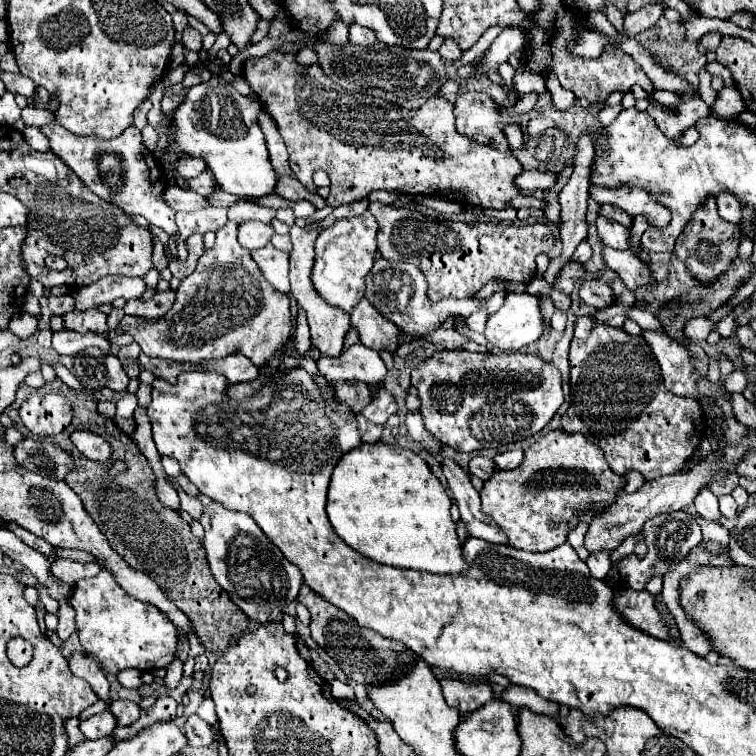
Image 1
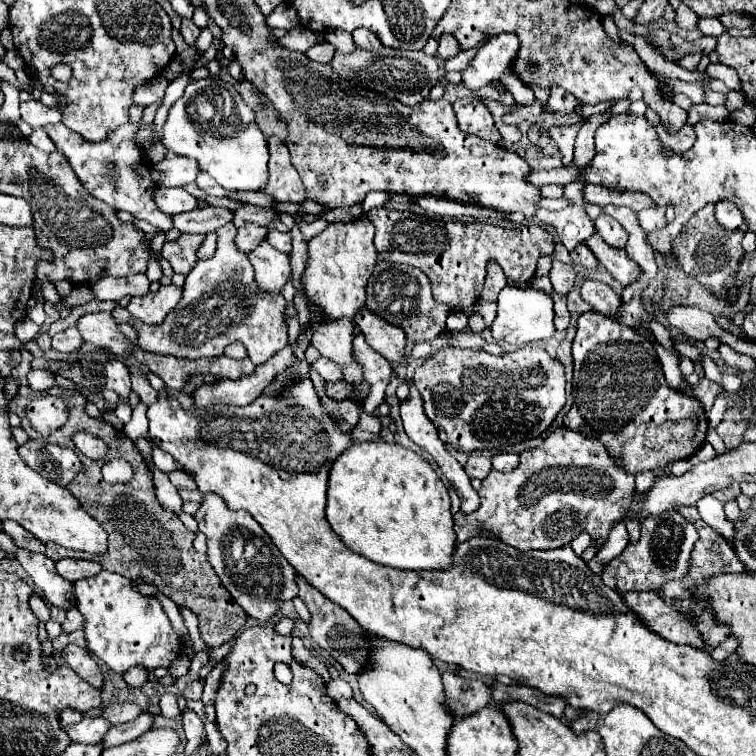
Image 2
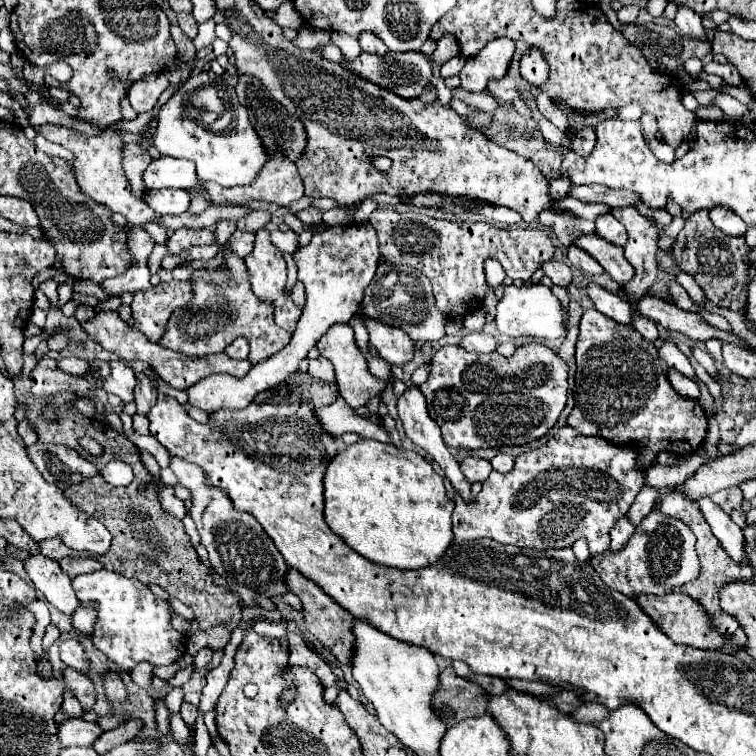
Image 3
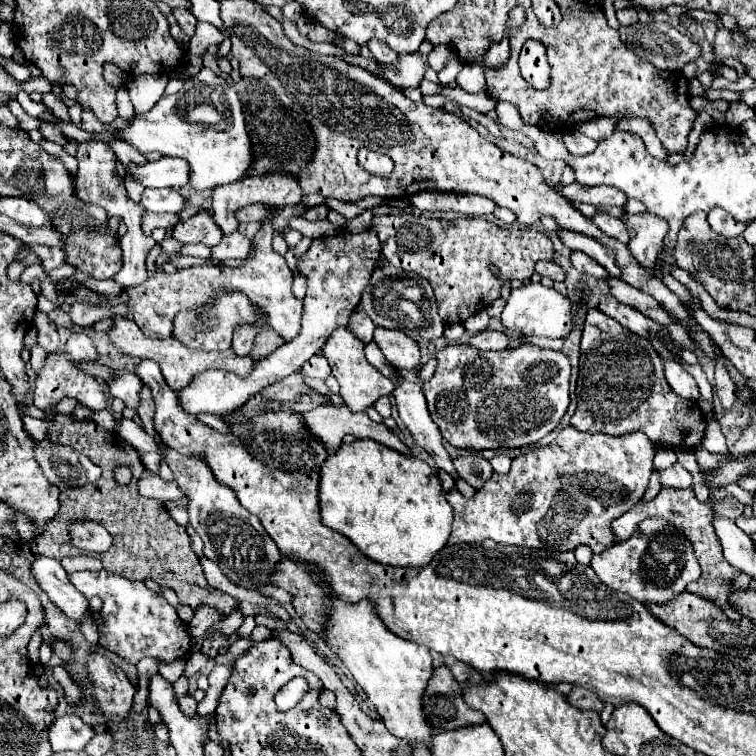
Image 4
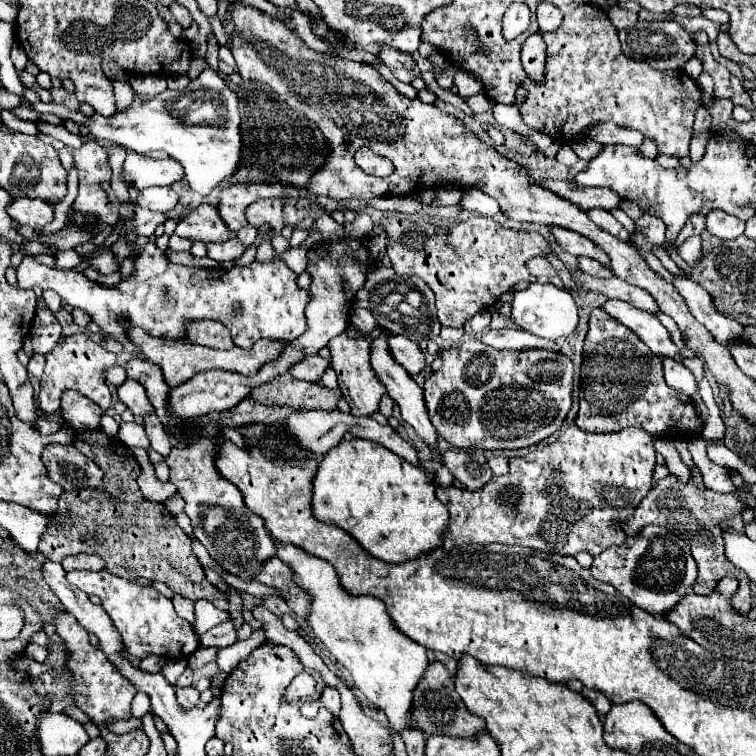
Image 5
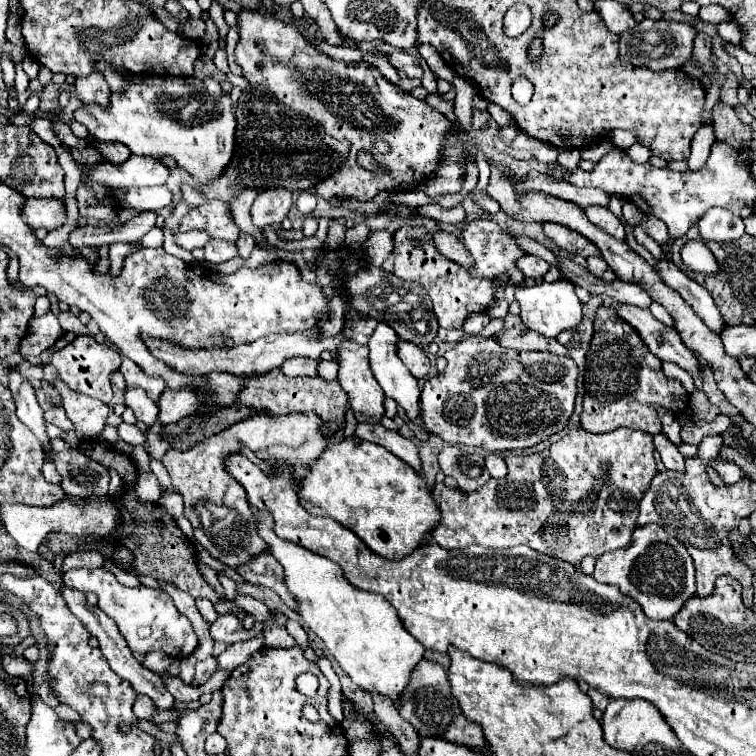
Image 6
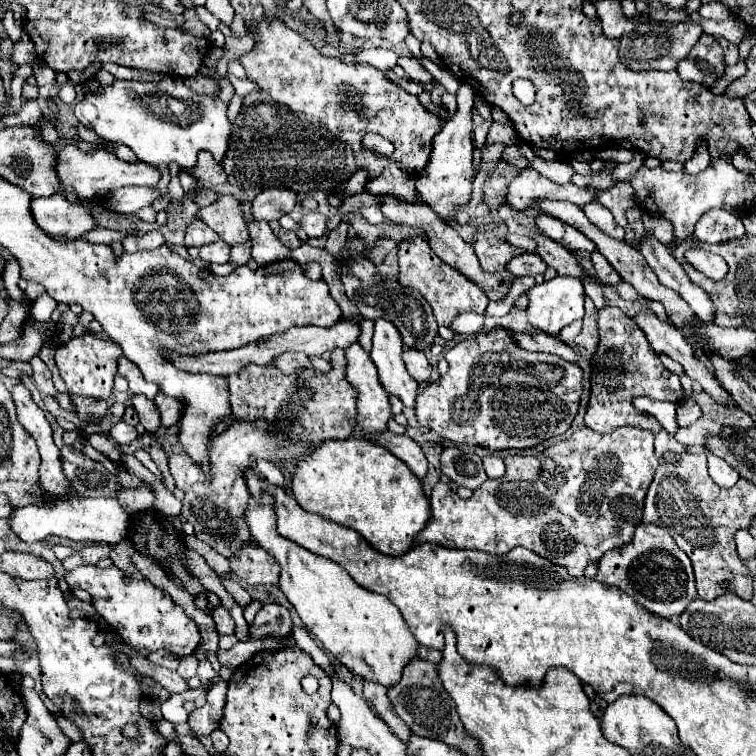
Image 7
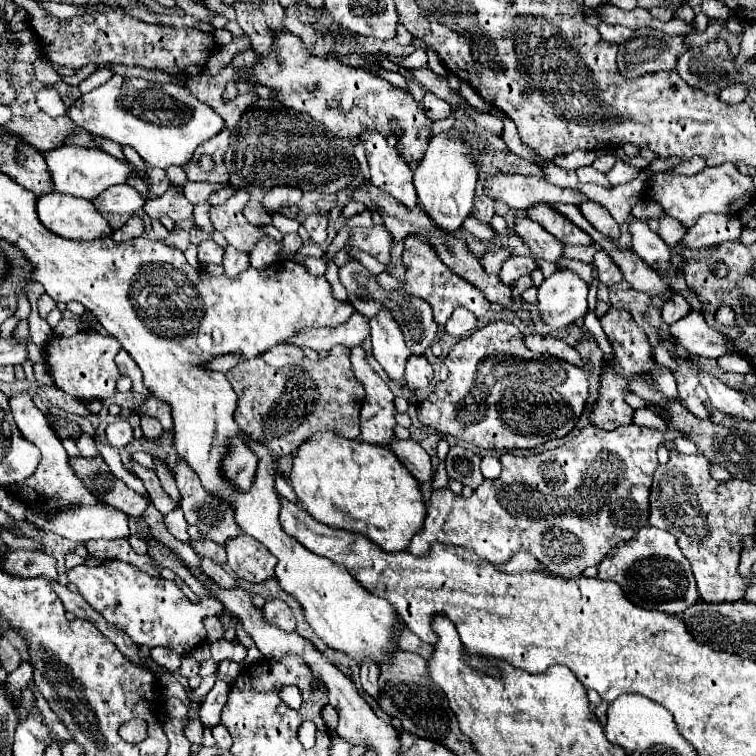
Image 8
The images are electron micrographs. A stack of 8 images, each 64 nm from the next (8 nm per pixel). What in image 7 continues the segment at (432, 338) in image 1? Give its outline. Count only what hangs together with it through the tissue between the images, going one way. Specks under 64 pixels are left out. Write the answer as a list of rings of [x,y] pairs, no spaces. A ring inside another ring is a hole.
[[[522,332],[522,334],[516,334],[516,340],[520,342],[520,346],[524,346],[526,350],[532,350],[532,352],[548,352],[548,354],[556,354],[564,360],[570,360],[570,362],[578,362],[578,356],[576,352],[564,344],[562,340],[554,338],[554,336],[548,336],[544,332],[536,332],[536,334],[528,334],[528,332]]]

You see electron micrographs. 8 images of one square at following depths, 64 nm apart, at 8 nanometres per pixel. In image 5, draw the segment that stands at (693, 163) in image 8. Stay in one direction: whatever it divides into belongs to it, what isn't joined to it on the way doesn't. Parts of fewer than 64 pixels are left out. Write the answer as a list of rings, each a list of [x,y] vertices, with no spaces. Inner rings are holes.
[[[702,130],[702,132],[694,134],[692,144],[690,144],[690,160],[692,160],[692,162],[700,162],[700,156],[704,156],[706,142],[708,142],[710,136],[712,136],[710,130]]]

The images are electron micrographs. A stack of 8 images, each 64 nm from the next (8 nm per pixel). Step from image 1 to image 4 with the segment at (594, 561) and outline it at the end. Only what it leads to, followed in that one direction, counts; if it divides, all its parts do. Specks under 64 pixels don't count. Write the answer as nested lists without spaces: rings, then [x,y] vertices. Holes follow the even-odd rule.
[[[662,488],[660,494],[650,500],[650,502],[638,502],[628,514],[624,514],[622,518],[618,518],[616,522],[612,522],[612,528],[616,532],[616,538],[620,540],[628,540],[634,532],[636,532],[636,526],[640,526],[640,522],[644,518],[668,518],[670,522],[674,522],[676,528],[684,530],[684,534],[688,534],[688,540],[692,542],[694,546],[694,554],[700,562],[700,568],[702,568],[702,576],[694,582],[694,584],[688,584],[686,590],[692,592],[692,594],[698,594],[698,596],[704,596],[708,600],[714,600],[722,606],[724,614],[732,620],[740,620],[742,614],[740,610],[736,610],[736,606],[728,604],[728,596],[732,594],[732,588],[734,590],[746,590],[748,584],[750,584],[750,576],[736,570],[734,566],[730,566],[724,556],[722,556],[722,550],[720,550],[720,540],[716,538],[716,532],[712,530],[712,518],[716,514],[714,510],[714,500],[708,498],[706,502],[700,502],[696,496],[694,496],[694,490],[692,488],[686,488],[686,490],[680,490],[680,488]],[[728,580],[734,580],[734,586],[728,586]]]

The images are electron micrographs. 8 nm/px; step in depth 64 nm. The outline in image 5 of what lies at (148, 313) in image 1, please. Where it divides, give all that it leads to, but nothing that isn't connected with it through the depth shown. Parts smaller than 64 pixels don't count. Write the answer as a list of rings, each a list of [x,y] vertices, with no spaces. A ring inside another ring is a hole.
[[[148,242],[146,248],[138,256],[134,256],[134,266],[136,266],[136,274],[132,274],[130,278],[122,278],[114,286],[104,286],[94,280],[88,280],[84,276],[84,272],[80,272],[80,270],[52,268],[52,266],[38,262],[34,254],[28,254],[22,258],[20,266],[16,268],[16,274],[18,274],[20,288],[40,286],[42,290],[54,290],[62,298],[64,304],[84,310],[100,326],[100,330],[104,334],[108,334],[110,338],[120,342],[124,346],[124,350],[136,354],[136,358],[140,358],[140,360],[146,360],[146,358],[140,354],[140,348],[134,342],[128,342],[128,326],[140,326],[144,332],[148,332],[152,336],[160,336],[160,338],[186,340],[186,320],[218,320],[230,330],[234,344],[238,344],[242,348],[250,348],[258,338],[292,340],[292,338],[298,338],[300,334],[304,334],[304,328],[306,328],[304,310],[312,296],[308,290],[298,286],[296,272],[292,272],[282,260],[272,260],[266,264],[252,262],[250,266],[232,268],[232,270],[188,268],[188,266],[170,262],[168,256],[156,244]]]

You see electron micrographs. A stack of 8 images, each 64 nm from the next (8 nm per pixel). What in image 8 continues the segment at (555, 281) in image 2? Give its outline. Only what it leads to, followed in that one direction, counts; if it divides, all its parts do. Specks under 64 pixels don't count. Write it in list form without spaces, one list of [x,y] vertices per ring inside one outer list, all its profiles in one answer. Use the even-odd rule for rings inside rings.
[[[510,256],[510,258],[504,262],[504,266],[502,266],[502,270],[500,270],[500,274],[498,274],[498,276],[500,276],[500,280],[502,280],[504,284],[512,286],[520,276],[530,274],[536,266],[538,266],[538,264],[536,264],[536,260],[534,260],[534,258]]]

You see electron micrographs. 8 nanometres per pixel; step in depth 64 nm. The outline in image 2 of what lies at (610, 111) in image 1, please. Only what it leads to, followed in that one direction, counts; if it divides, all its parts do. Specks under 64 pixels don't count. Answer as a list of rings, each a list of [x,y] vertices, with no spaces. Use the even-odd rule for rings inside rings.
[[[599,113],[588,118],[588,122],[580,128],[578,136],[576,136],[576,144],[574,144],[574,160],[584,168],[592,158],[594,158],[594,132],[596,128],[610,119],[610,114]],[[580,180],[565,186],[564,196],[572,200],[570,208],[560,212],[550,212],[550,210],[536,212],[536,218],[542,224],[548,224],[568,250],[572,250],[576,244],[584,242],[594,234],[594,222],[584,212],[584,200],[582,200],[584,186],[584,182]]]

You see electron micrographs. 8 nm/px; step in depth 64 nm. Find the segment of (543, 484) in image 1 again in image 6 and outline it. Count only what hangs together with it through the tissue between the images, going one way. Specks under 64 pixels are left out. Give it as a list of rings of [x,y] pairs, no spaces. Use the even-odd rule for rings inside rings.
[[[576,428],[538,454],[508,456],[506,464],[506,478],[490,478],[480,490],[470,494],[460,494],[446,484],[436,484],[432,488],[432,498],[440,508],[440,522],[430,532],[436,544],[446,550],[472,544],[486,548],[512,548],[524,544],[580,568],[580,562],[586,556],[598,558],[608,550],[618,550],[630,544],[640,512],[640,498],[658,472],[652,436],[632,428],[618,428],[606,434],[592,434],[584,428]]]

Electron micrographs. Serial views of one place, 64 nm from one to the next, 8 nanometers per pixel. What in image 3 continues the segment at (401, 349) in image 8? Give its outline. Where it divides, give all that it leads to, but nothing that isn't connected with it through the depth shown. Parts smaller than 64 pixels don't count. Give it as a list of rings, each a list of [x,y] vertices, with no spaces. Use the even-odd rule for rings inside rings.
[[[410,386],[410,388],[406,388],[406,392],[398,398],[398,416],[400,416],[402,424],[404,424],[406,436],[408,436],[414,444],[422,446],[422,448],[424,448],[424,450],[438,462],[438,466],[442,468],[442,472],[450,478],[452,486],[460,492],[460,496],[462,496],[466,502],[472,500],[472,496],[470,496],[470,484],[468,484],[466,478],[462,476],[462,472],[460,472],[460,468],[458,468],[458,462],[454,460],[454,456],[448,452],[448,448],[446,448],[446,444],[444,444],[444,440],[442,440],[442,436],[440,436],[440,428],[438,428],[438,424],[428,416],[428,410],[426,410],[426,398],[424,398],[424,394],[420,392],[418,386]]]

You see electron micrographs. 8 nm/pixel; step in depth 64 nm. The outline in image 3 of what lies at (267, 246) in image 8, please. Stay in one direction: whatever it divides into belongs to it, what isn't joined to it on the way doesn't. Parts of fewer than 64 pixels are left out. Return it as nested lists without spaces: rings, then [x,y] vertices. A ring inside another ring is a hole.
[[[276,154],[270,162],[266,162],[264,168],[260,170],[260,174],[256,176],[256,180],[248,186],[224,188],[224,186],[218,186],[216,182],[208,182],[208,184],[204,184],[204,188],[208,190],[214,206],[228,206],[228,204],[230,206],[240,206],[240,204],[252,202],[252,200],[264,200],[264,202],[276,203],[279,206],[288,206],[304,196],[304,186],[302,186],[302,180],[300,180],[298,172],[296,172],[296,166],[280,154]],[[218,222],[216,224],[216,238],[218,242],[228,242],[230,234],[236,230],[236,222]]]

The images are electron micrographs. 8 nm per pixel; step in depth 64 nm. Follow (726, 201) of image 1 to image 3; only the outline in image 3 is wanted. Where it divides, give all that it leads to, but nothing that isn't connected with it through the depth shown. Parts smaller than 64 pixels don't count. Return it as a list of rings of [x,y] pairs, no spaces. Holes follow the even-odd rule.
[[[724,206],[712,208],[710,210],[710,220],[724,234],[740,234],[742,236],[746,232],[746,228],[748,228],[742,218],[738,218],[732,210],[726,210]]]

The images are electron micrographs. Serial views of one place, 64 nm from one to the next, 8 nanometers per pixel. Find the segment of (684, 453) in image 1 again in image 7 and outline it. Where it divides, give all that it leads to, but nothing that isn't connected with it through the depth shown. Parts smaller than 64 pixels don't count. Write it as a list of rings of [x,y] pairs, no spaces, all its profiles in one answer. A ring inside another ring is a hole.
[[[608,308],[606,312],[600,312],[598,318],[598,332],[600,332],[600,344],[598,344],[598,356],[610,356],[612,360],[594,360],[592,362],[592,394],[590,394],[590,406],[586,412],[586,426],[590,426],[596,432],[612,432],[618,426],[638,426],[652,430],[654,434],[660,430],[660,422],[652,416],[646,416],[638,412],[632,406],[634,396],[648,396],[654,400],[668,400],[668,402],[680,402],[682,386],[676,374],[668,372],[662,362],[658,360],[658,354],[648,346],[648,340],[644,338],[644,332],[632,322],[632,318],[620,310],[620,308]]]

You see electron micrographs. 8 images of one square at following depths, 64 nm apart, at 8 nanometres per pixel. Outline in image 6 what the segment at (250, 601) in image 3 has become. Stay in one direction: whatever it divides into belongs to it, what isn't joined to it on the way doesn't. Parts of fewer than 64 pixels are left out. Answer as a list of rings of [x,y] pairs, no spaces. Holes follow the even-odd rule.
[[[252,414],[190,450],[168,450],[164,454],[162,464],[166,466],[172,484],[184,498],[184,516],[192,522],[194,538],[210,552],[210,556],[228,568],[238,568],[266,550],[264,540],[256,534],[256,522],[248,506],[246,490],[228,474],[224,466],[228,454],[240,454],[240,446],[246,446],[266,462],[278,462],[294,468],[294,472],[300,472],[316,460],[328,444],[318,426],[320,418],[316,418],[316,414]],[[208,500],[212,504],[208,504]]]

